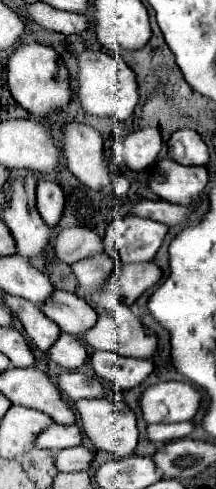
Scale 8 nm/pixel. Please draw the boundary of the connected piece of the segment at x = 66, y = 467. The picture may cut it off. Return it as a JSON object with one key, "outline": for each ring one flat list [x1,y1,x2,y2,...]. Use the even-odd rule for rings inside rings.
{"outline":[[86,446,64,448,64,450,54,452,56,468,58,468,60,472,78,472,78,470,88,470,92,458,94,458,94,452,88,450]]}

